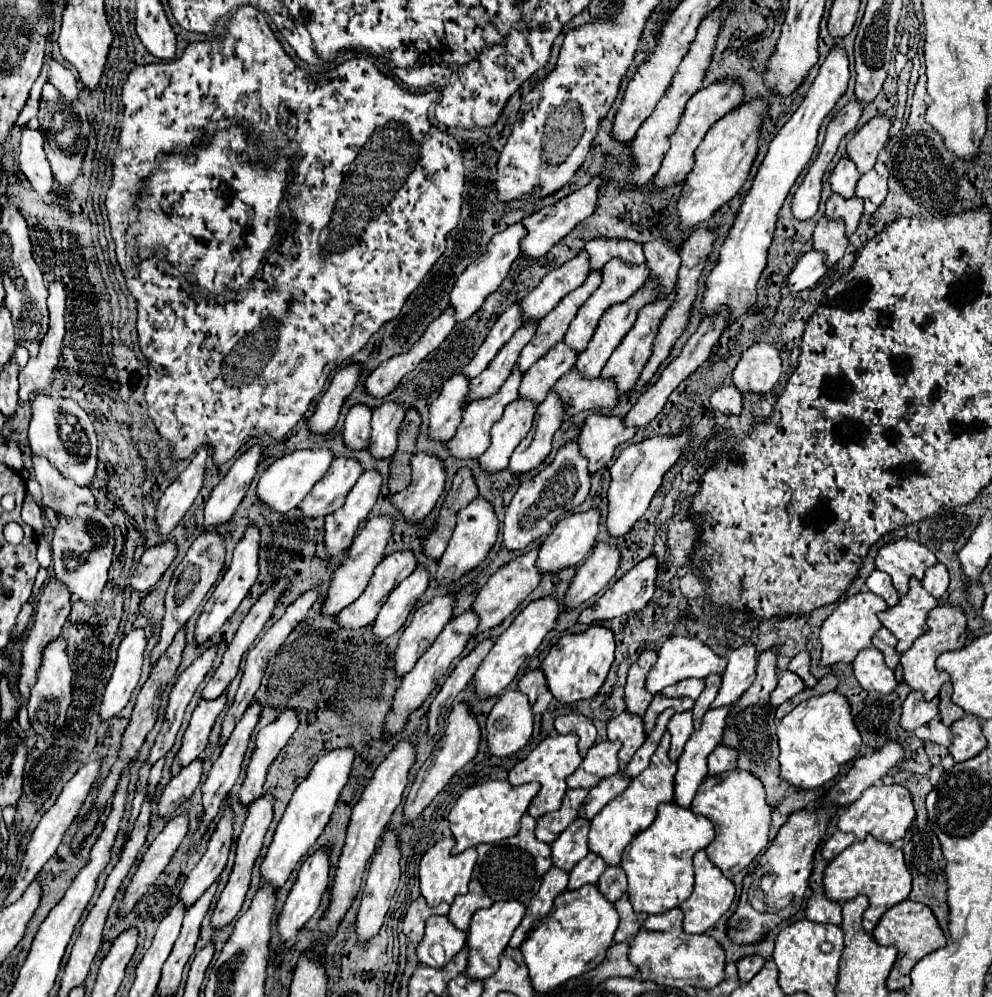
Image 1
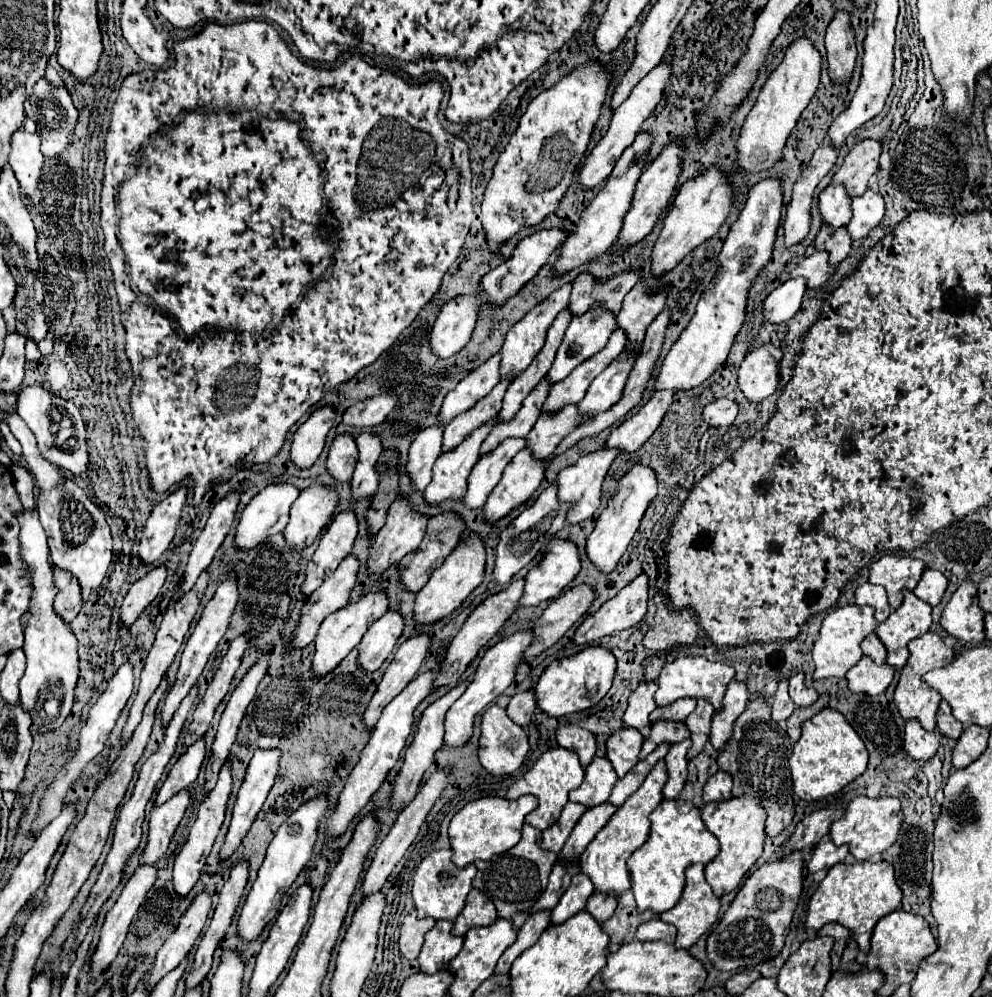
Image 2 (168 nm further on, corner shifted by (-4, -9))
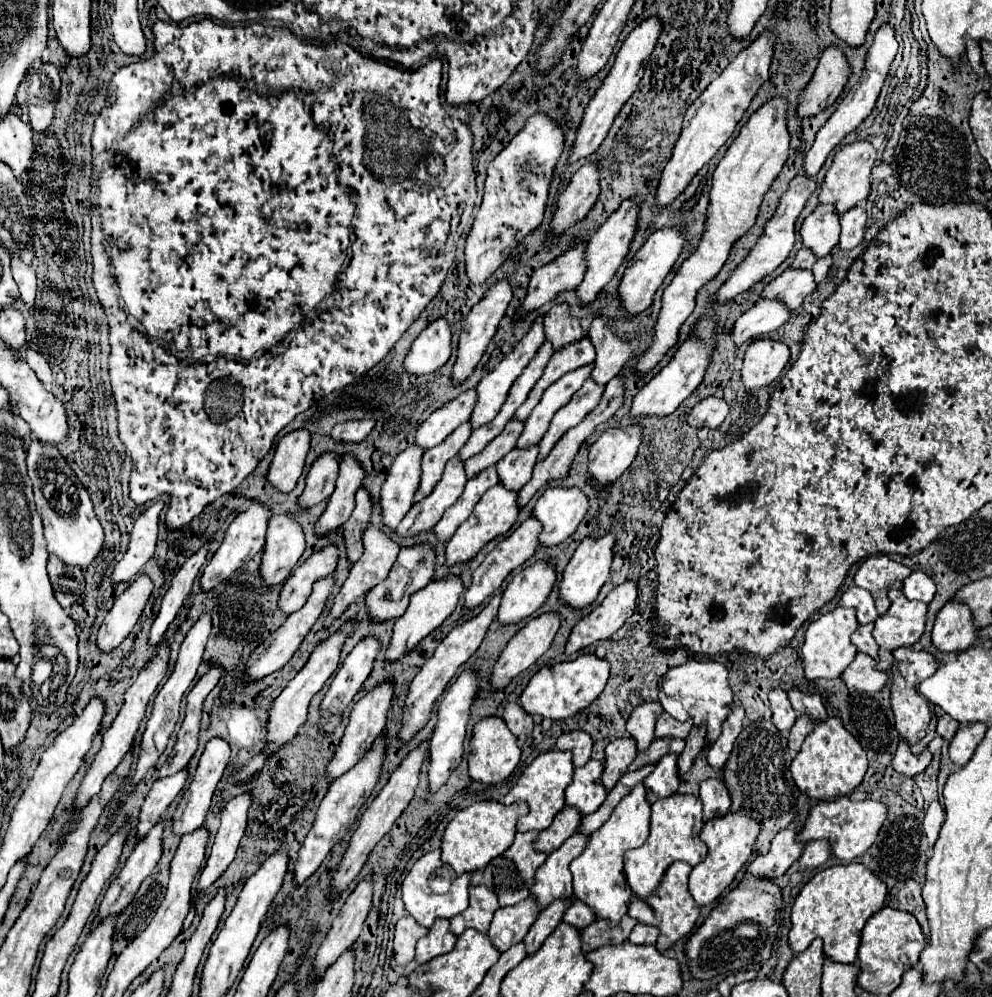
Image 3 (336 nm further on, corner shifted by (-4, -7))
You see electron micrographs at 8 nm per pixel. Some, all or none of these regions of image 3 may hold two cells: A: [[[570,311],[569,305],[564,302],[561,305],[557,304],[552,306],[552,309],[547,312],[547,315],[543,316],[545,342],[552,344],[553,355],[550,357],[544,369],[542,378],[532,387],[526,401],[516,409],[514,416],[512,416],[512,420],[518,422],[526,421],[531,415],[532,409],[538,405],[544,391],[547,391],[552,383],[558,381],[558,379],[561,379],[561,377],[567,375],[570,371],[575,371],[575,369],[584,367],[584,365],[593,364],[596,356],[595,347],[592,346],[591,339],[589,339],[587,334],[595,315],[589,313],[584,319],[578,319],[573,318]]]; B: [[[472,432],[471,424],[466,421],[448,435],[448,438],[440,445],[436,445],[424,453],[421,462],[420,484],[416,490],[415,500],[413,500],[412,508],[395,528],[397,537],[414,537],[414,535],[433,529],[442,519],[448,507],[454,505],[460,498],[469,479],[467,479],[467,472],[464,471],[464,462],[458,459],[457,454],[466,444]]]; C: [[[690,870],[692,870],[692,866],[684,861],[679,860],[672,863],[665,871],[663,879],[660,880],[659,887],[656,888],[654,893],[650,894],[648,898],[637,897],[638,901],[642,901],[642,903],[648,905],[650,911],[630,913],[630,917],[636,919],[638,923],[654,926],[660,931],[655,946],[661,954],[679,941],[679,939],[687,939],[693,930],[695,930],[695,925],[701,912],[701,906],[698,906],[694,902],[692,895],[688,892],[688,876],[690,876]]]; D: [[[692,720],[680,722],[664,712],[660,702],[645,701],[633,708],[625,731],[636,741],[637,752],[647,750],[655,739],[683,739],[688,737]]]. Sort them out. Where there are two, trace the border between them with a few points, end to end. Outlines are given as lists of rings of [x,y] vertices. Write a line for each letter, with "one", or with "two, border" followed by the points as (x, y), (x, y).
A: two, border (586, 336), (570, 342), (566, 346), (559, 347), (553, 352)
B: two, border (456, 456), (444, 466), (439, 480), (431, 491), (413, 504)
C: one
D: two, border (663, 711), (657, 717), (654, 725), (655, 738)

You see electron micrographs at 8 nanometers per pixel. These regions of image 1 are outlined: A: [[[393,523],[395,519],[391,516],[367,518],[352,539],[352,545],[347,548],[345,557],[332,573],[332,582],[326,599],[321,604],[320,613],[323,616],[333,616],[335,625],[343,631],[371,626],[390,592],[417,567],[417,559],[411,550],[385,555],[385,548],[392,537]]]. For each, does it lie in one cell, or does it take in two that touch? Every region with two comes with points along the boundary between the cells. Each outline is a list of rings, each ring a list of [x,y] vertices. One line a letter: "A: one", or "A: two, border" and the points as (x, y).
A: two, border (385, 555), (373, 569), (367, 584), (358, 597), (332, 615)

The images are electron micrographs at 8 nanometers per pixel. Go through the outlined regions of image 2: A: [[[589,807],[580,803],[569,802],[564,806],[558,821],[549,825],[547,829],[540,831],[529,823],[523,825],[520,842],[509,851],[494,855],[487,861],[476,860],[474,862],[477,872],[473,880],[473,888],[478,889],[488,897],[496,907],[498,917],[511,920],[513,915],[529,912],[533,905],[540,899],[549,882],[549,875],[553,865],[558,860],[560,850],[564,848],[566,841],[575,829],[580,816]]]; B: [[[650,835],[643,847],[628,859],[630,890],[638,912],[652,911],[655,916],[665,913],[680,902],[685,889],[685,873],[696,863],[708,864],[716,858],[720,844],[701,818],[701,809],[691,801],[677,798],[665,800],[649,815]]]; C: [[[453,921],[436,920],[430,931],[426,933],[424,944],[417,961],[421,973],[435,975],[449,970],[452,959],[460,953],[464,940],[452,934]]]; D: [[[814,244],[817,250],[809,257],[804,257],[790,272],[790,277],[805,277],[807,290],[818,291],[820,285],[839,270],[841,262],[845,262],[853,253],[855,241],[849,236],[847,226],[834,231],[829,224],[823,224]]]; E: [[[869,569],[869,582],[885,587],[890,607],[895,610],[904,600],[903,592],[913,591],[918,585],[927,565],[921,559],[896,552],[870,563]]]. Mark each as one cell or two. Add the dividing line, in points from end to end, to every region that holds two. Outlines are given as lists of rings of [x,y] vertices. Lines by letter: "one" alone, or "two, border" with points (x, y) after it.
A: two, border (542, 831), (540, 846), (557, 854)
B: one
C: one
D: two, border (817, 250), (824, 249), (828, 253), (828, 261), (837, 266)
E: one

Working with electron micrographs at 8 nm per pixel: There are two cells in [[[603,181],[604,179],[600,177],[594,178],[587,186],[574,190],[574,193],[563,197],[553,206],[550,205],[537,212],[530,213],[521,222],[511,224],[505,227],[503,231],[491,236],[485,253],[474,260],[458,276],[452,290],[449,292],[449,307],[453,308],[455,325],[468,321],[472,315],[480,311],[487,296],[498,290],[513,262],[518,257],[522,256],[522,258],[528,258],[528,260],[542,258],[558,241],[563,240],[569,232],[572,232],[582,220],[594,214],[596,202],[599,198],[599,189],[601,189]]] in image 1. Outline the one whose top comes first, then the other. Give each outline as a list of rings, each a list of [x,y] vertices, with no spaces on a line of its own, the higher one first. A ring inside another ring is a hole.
[[[600,177],[594,178],[587,186],[574,190],[574,193],[563,197],[553,206],[544,207],[537,212],[530,213],[528,217],[524,217],[521,223],[525,229],[525,235],[520,240],[520,256],[528,258],[528,260],[542,258],[558,241],[563,240],[569,232],[572,232],[582,220],[594,214],[603,181],[604,179]]]
[[[521,222],[511,224],[503,231],[491,236],[490,243],[488,243],[485,253],[474,260],[472,264],[458,276],[456,282],[453,284],[452,290],[449,292],[449,307],[453,308],[453,316],[455,325],[460,325],[464,321],[468,321],[472,315],[480,311],[482,304],[486,301],[487,296],[493,294],[498,290],[504,278],[510,271],[510,267],[518,257],[520,257],[520,240],[524,238],[525,229]]]

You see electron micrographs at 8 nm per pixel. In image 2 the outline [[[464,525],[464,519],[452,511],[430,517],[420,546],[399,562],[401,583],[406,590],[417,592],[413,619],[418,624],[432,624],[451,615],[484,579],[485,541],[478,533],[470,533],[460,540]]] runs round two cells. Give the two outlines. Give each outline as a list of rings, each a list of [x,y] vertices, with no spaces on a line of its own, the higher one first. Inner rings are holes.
[[[444,511],[429,518],[427,531],[420,546],[416,548],[415,552],[411,552],[399,562],[400,580],[406,590],[418,592],[428,583],[433,571],[442,566],[446,556],[458,545],[460,535],[464,532],[464,525],[464,519],[452,511]]]
[[[470,533],[458,542],[446,556],[441,567],[435,569],[430,579],[416,594],[413,607],[414,620],[418,624],[432,624],[451,615],[484,579],[486,571],[486,545],[478,533]]]

